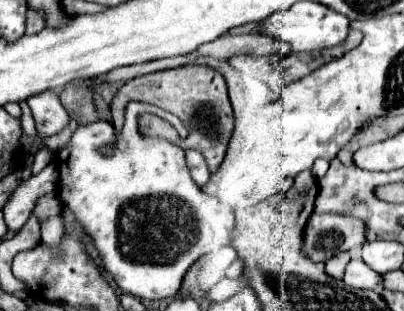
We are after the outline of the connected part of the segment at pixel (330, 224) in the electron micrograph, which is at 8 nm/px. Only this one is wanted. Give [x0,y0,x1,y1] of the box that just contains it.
[304,214,364,262]

